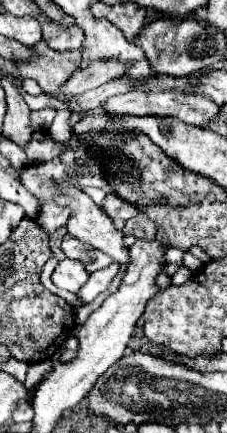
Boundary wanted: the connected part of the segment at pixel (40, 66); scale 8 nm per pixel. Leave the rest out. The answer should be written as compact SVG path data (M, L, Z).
M43 40L37 46L33 46L33 50L37 52L35 58L31 58L27 62L17 62L19 78L21 80L33 78L47 94L51 94L63 102L71 102L73 96L63 94L59 88L79 68L81 50L67 50L67 52L53 50L53 58L51 58L51 54L47 52L49 48Z

